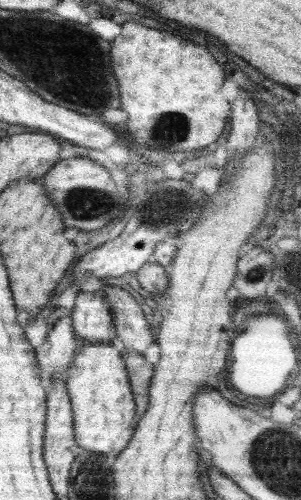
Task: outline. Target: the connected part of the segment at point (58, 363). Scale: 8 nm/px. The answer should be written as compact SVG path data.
M60 317L48 331L42 346L35 351L35 359L43 380L52 375L65 375L75 350L71 318Z

